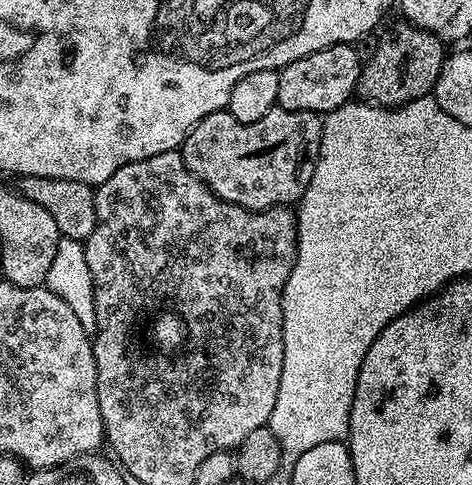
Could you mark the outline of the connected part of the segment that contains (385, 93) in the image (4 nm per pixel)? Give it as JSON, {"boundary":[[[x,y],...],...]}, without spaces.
{"boundary":[[[409,22],[401,23],[392,25],[378,36],[376,54],[363,63],[358,79],[357,95],[363,101],[377,102],[383,108],[399,108],[410,100],[431,95],[448,55],[447,45],[436,34]]]}

